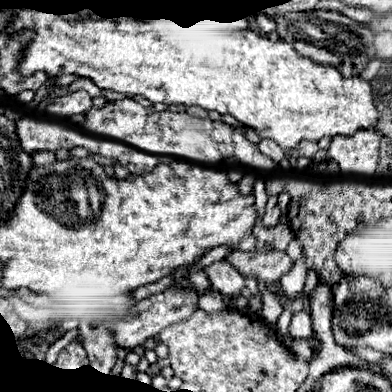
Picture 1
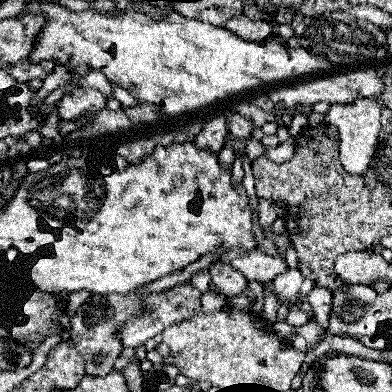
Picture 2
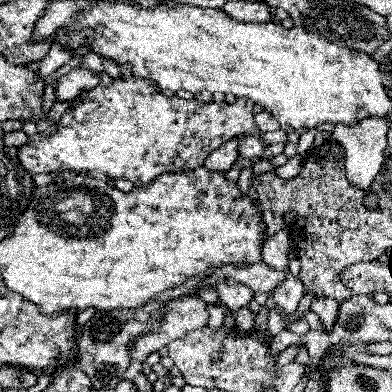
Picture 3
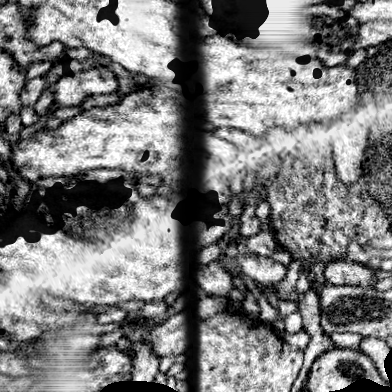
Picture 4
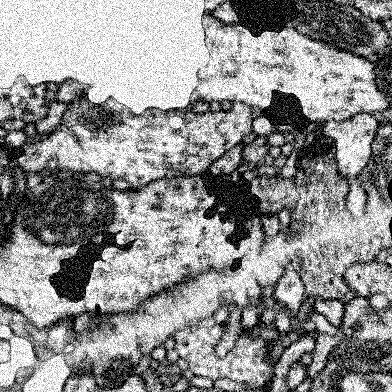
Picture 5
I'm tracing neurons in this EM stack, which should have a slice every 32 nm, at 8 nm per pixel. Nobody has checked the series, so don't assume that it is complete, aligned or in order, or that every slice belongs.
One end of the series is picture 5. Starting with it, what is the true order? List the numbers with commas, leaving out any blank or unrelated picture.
5, 3, 2, 1, 4

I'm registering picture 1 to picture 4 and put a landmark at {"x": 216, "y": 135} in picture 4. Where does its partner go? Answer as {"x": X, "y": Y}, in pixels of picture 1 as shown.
{"x": 261, "y": 151}

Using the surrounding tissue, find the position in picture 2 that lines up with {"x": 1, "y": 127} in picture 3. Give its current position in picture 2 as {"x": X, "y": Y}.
{"x": 6, "y": 141}

